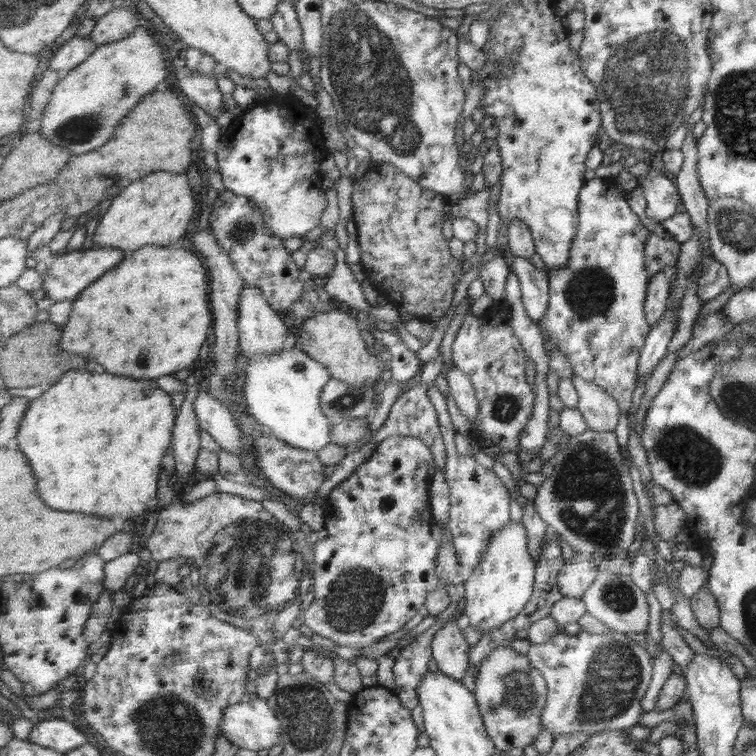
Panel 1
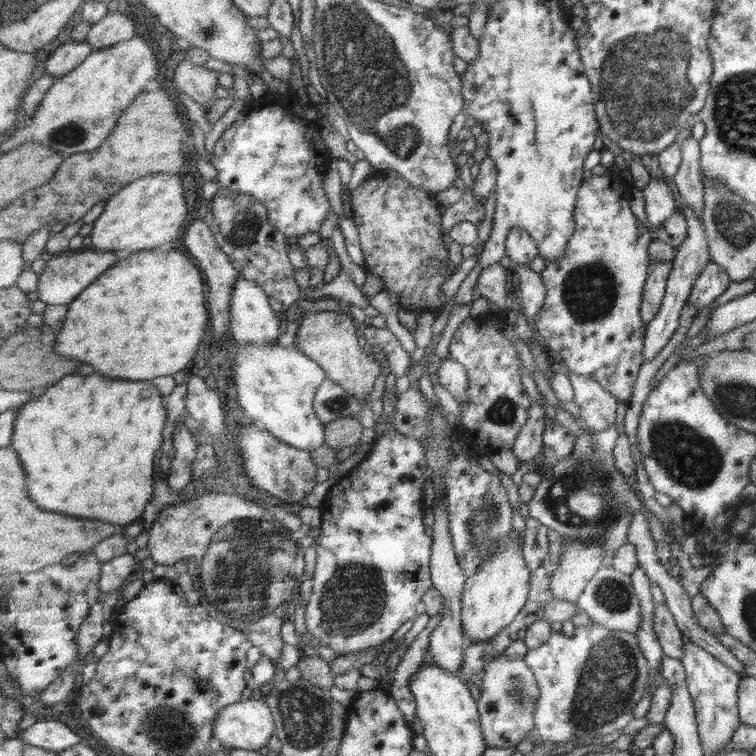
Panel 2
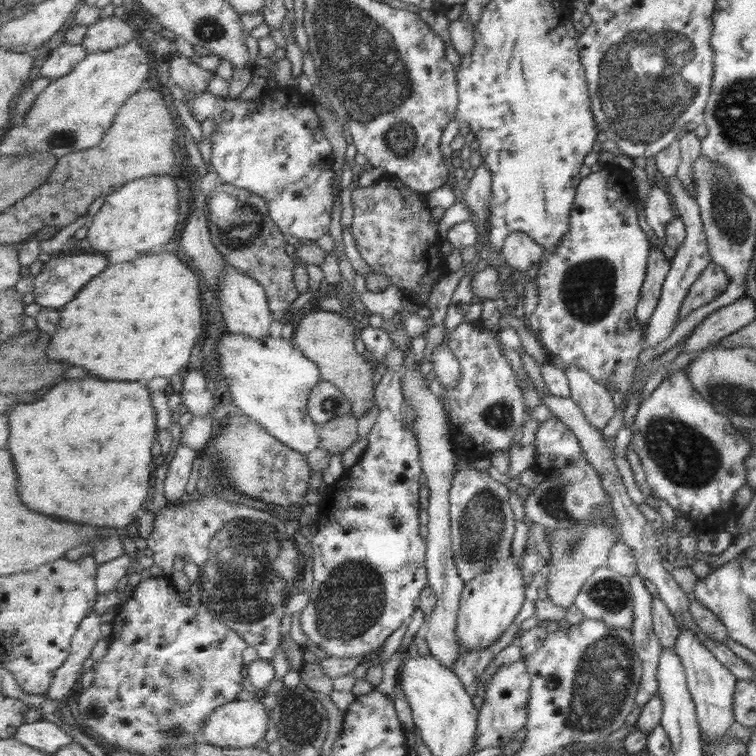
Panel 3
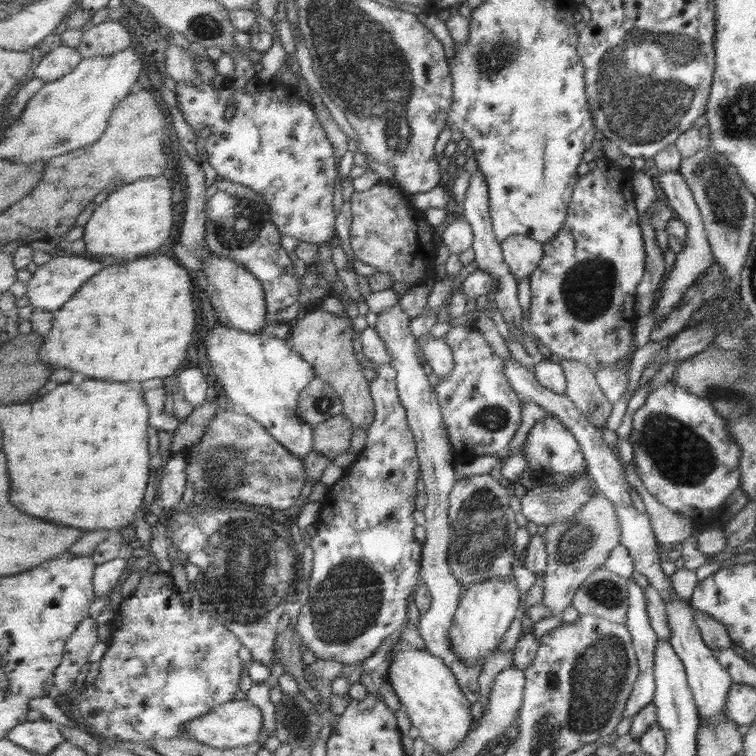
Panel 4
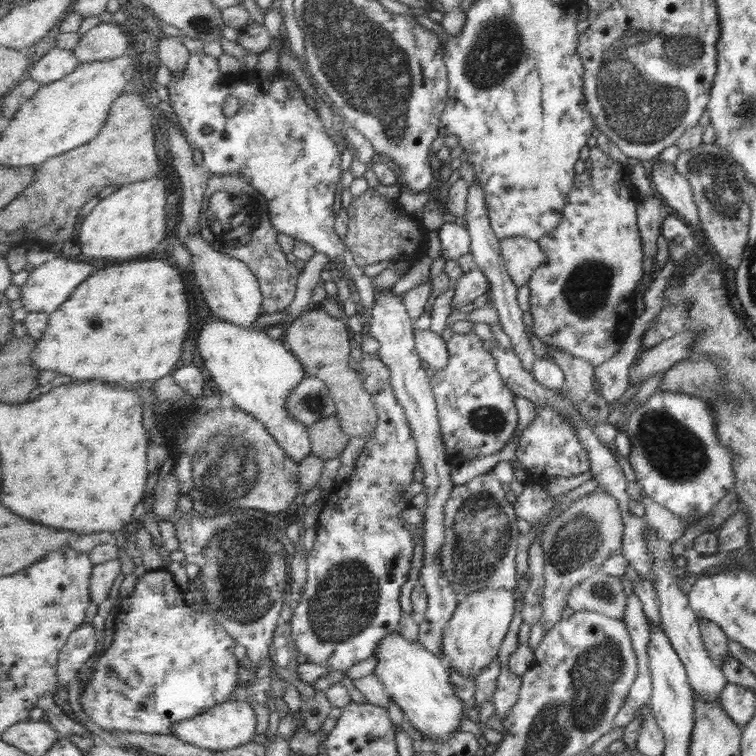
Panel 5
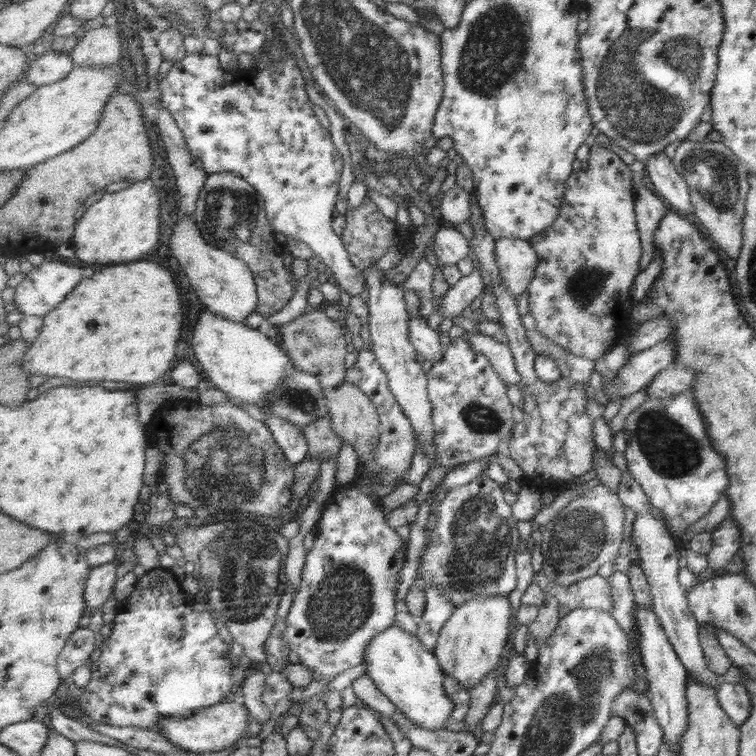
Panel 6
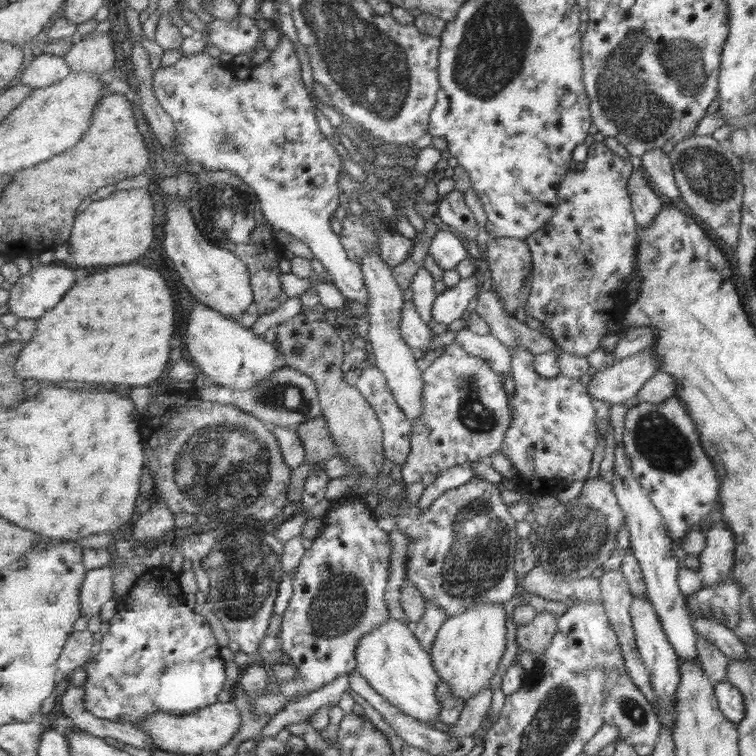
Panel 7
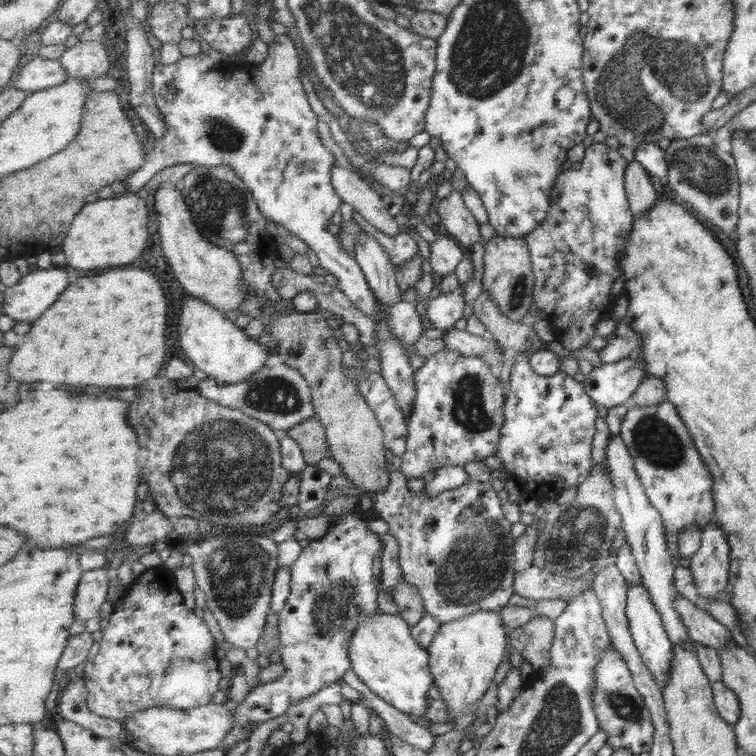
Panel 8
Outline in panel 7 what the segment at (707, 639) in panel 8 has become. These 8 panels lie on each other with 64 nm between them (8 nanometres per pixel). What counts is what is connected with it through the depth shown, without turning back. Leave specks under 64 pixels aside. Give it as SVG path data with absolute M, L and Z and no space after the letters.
M689 610L689 617L691 617L691 627L695 629L696 637L709 639L727 658L752 660L743 642L729 628L725 628L723 624L719 624L711 618L699 618L691 610Z

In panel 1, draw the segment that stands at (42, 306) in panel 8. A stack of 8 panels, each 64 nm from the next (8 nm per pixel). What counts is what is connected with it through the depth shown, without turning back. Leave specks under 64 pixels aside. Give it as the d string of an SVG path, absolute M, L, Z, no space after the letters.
M92 246L85 251L63 252L55 255L48 262L48 269L44 275L43 290L46 296L55 299L55 302L74 301L88 286L94 284L107 271L114 269L123 262L125 252L117 247Z

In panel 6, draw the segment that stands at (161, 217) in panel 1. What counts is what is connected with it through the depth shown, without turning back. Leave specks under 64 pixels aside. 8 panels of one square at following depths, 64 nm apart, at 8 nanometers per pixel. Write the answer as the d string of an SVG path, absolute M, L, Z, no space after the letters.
M147 179L131 183L129 187L119 192L106 193L99 202L87 206L85 213L76 224L74 238L71 241L75 248L75 256L83 262L118 265L137 261L147 252L151 252L161 240L161 206L166 201L164 193L153 180Z

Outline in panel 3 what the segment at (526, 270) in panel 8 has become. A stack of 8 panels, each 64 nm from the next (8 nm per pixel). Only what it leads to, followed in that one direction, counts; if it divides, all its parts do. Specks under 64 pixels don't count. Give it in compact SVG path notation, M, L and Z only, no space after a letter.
M515 231L511 233L503 246L502 254L507 266L525 272L542 258L543 248L527 233Z

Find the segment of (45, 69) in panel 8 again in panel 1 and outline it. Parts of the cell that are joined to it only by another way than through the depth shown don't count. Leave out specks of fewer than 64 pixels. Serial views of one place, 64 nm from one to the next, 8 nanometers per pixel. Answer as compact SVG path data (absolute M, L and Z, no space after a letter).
M75 34L59 50L51 53L48 68L57 71L70 71L85 62L98 47L97 41L90 35Z

